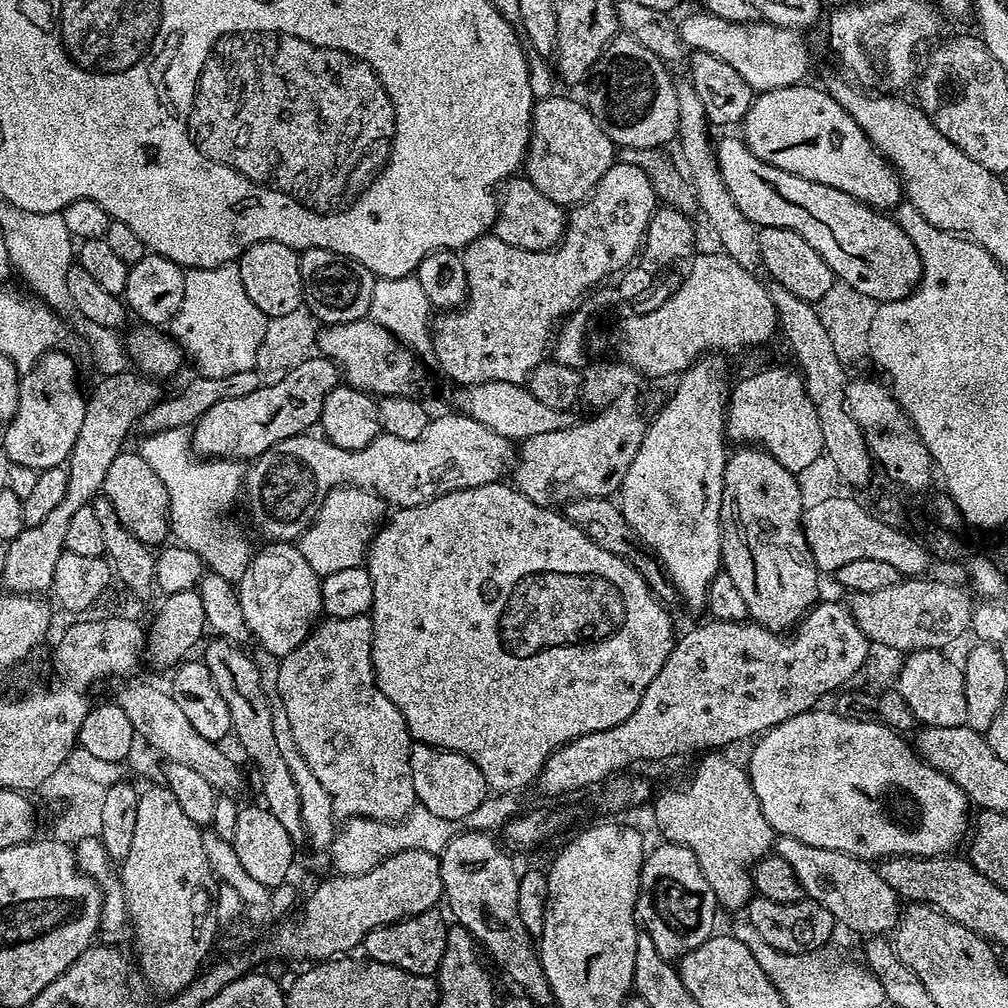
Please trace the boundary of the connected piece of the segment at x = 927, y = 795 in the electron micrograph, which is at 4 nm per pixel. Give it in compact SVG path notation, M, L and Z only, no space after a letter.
M835 710L820 711L803 712L787 720L785 724L777 724L776 727L768 729L755 741L756 749L753 750L748 764L746 763L748 781L754 786L754 794L758 794L762 814L766 814L766 822L770 822L773 833L798 838L798 842L806 842L810 846L845 852L869 862L876 862L889 856L946 856L955 853L960 843L961 845L965 843L970 832L970 816L968 820L970 801L967 794L955 782L920 759L915 747L909 741L907 744L904 741L907 739L901 733L893 732L884 724L854 722L842 718Z

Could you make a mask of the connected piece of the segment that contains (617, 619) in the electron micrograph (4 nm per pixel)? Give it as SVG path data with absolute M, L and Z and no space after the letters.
M508 482L454 490L419 504L417 508L396 508L393 516L377 527L366 553L366 567L374 586L370 619L372 669L376 671L377 686L390 702L394 702L394 706L398 706L413 741L462 753L478 766L489 789L497 793L515 793L531 780L533 783L550 754L563 744L626 722L626 718L634 714L638 702L642 702L642 694L646 694L650 682L658 678L658 670L662 670L666 658L672 653L672 645L678 639L678 632L672 629L672 620L668 617L669 609L656 599L642 574L638 574L638 570L622 557L610 554L610 550L602 550L581 525L579 528L552 511L551 507L538 506Z

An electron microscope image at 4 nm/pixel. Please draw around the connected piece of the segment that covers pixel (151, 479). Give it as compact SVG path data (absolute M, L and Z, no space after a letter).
M121 450L118 458L110 462L110 470L106 470L102 494L110 500L118 521L142 543L149 546L160 546L169 539L170 525L168 523L168 495L166 486L162 486L162 478L154 474L153 468L146 463L139 451Z

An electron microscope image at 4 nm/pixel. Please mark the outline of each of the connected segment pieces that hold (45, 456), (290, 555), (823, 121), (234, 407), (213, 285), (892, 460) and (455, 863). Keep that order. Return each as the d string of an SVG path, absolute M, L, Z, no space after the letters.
M53 350L44 353L29 372L23 373L18 410L5 427L9 428L5 430L4 440L2 440L2 447L15 467L17 464L20 468L32 468L31 470L59 468L74 450L74 442L78 442L78 430L82 430L86 396L83 391L80 393L80 384L76 381L75 362L66 353L60 351Z
M269 541L262 546L251 555L236 589L251 635L266 650L283 658L305 640L323 611L321 577L295 543Z
M801 82L759 93L744 115L743 128L742 139L748 149L778 170L834 186L834 190L842 190L877 210L892 210L901 203L902 185L896 169L823 87L811 88L808 82Z
M320 355L301 362L288 370L286 376L274 385L261 384L258 390L254 390L254 394L246 394L242 398L226 398L210 406L210 410L206 410L206 414L202 414L202 418L197 420L190 429L192 451L200 458L251 462L266 450L270 450L270 446L291 436L303 436L309 430L315 429L320 423L322 402L326 400L326 394L330 394L330 390L334 390L341 380L340 365L328 359L327 356Z
M239 263L223 264L217 268L190 268L184 274L184 289L182 290L182 306L178 306L178 314L174 314L174 318L170 322L170 335L181 348L184 349L185 357L189 361L196 363L195 371L202 376L210 378L226 378L226 374L239 374L242 370L250 370L255 368L256 359L258 358L259 348L263 344L264 335L267 330L267 322L269 317L262 314L262 310L258 310L258 306L254 306L254 302L250 302L250 294L246 294L246 286L242 286L242 274L240 273Z
M853 379L847 386L847 405L850 414L855 422L861 427L862 434L868 443L873 461L877 465L884 467L884 472L896 484L905 484L908 488L924 488L932 480L932 472L934 476L934 465L932 456L926 450L926 446L920 440L916 428L912 425L911 420L896 401L895 395L887 387L884 388L876 380L856 380Z
M462 832L446 846L440 857L443 899L457 925L472 936L476 944L492 955L492 960L517 984L517 989L536 1006L553 1003L552 987L540 961L537 941L522 926L518 914L518 868L500 849L501 841L487 832Z

